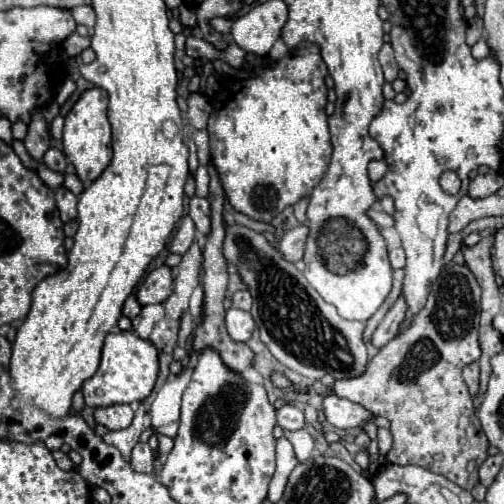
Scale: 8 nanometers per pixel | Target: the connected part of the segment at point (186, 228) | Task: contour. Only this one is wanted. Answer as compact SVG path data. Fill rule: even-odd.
M187 216L187 218L183 218L183 222L181 222L181 226L179 226L179 230L177 230L177 234L173 236L169 250L171 250L173 254L185 254L187 248L191 246L191 242L193 242L193 238L195 238L193 234L195 234L195 224L193 224L193 220Z

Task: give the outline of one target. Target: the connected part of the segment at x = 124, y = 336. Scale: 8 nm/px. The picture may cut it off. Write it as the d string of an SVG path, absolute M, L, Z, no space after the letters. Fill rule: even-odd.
M133 330L111 332L103 344L99 370L87 380L87 394L85 394L85 382L83 382L81 392L87 398L85 400L87 406L91 408L141 402L151 394L157 380L157 372L159 372L157 348L149 340L139 338Z

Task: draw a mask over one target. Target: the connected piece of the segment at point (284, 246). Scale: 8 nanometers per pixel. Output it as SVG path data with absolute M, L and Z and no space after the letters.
M297 226L289 232L285 232L285 236L281 238L277 250L281 252L281 256L287 262L297 262L303 258L305 252L305 238L307 238L307 226Z

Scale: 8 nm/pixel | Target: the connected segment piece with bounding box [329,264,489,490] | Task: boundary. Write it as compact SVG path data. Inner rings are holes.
M447 264L439 274L439 278L435 280L435 284L431 286L427 304L419 312L419 316L415 316L411 328L399 332L399 336L395 336L387 346L383 346L379 354L373 360L369 360L367 370L361 376L335 380L335 384L329 388L331 394L363 404L375 416L389 418L393 434L393 448L387 454L389 464L401 464L401 466L415 464L427 468L435 474L445 476L447 480L455 482L465 490L471 490L473 486L479 484L477 470L489 456L487 436L481 430L473 398L461 376L461 370L467 364L477 362L481 358L479 300L481 300L481 288L475 276L471 274L471 270L467 266Z

